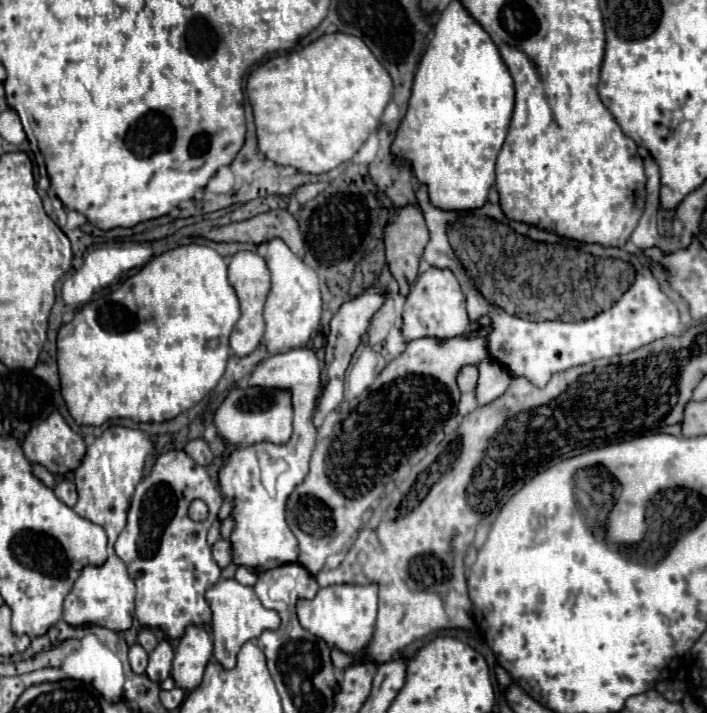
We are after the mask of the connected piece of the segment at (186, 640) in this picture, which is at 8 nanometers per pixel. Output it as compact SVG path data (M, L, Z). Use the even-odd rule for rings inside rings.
M190 624L176 648L172 678L178 688L192 692L204 676L206 664L212 658L212 638L202 626Z

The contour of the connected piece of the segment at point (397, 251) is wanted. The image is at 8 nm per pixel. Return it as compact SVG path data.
M418 206L400 208L396 222L384 230L388 268L398 280L402 296L408 296L412 284L416 282L420 256L426 242L428 228Z

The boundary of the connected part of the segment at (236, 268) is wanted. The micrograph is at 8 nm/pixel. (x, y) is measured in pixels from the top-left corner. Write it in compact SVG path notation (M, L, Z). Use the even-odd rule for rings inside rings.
M250 250L236 252L228 264L228 282L234 288L234 292L240 300L240 308L242 308L242 316L236 322L232 336L230 336L230 346L232 346L232 352L236 356L246 356L246 354L256 350L256 346L260 344L260 340L264 336L262 310L264 310L266 296L270 292L270 270L266 266L266 260L262 256L258 256L256 252L250 252Z

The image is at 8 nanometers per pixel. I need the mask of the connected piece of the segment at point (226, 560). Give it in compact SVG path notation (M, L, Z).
M218 540L212 546L212 558L220 568L226 568L232 562L232 554L230 554L230 542L228 540Z

